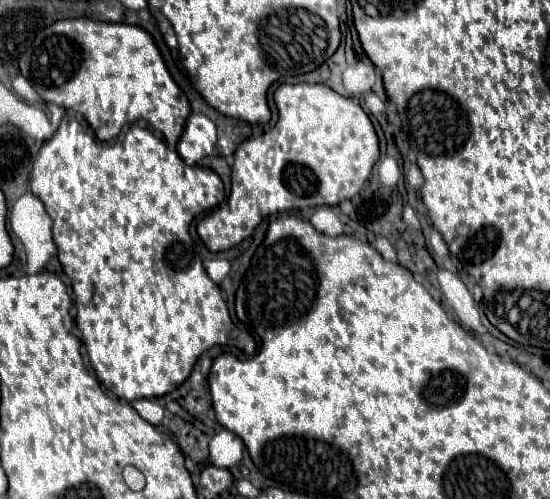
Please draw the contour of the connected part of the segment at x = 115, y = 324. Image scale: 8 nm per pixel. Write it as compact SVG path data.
M67 114L67 116L63 116L55 136L41 146L41 150L33 162L31 192L45 204L45 210L53 220L53 240L57 246L57 258L59 258L65 274L71 278L71 288L75 294L75 308L77 308L77 328L81 330L81 334L85 338L85 348L87 348L91 366L95 368L97 378L105 384L105 388L109 392L113 392L117 398L131 402L131 400L155 398L155 396L163 396L163 394L171 392L175 386L179 386L183 380L189 378L195 360L205 350L209 350L215 344L227 344L227 340L229 340L229 344L248 355L256 352L257 345L254 339L237 328L233 329L235 326L229 318L229 310L227 310L227 304L221 296L221 290L215 282L209 280L207 272L201 266L201 260L197 258L197 264L191 264L195 260L193 250L200 245L193 237L197 225L190 225L191 222L201 217L203 213L215 209L215 206L219 206L224 200L223 182L213 170L187 166L175 150L167 148L165 142L161 142L153 132L143 130L139 126L131 126L121 142L117 142L113 146L99 146L99 144L95 144L95 140L89 134L83 132L83 128L75 120L75 116Z

